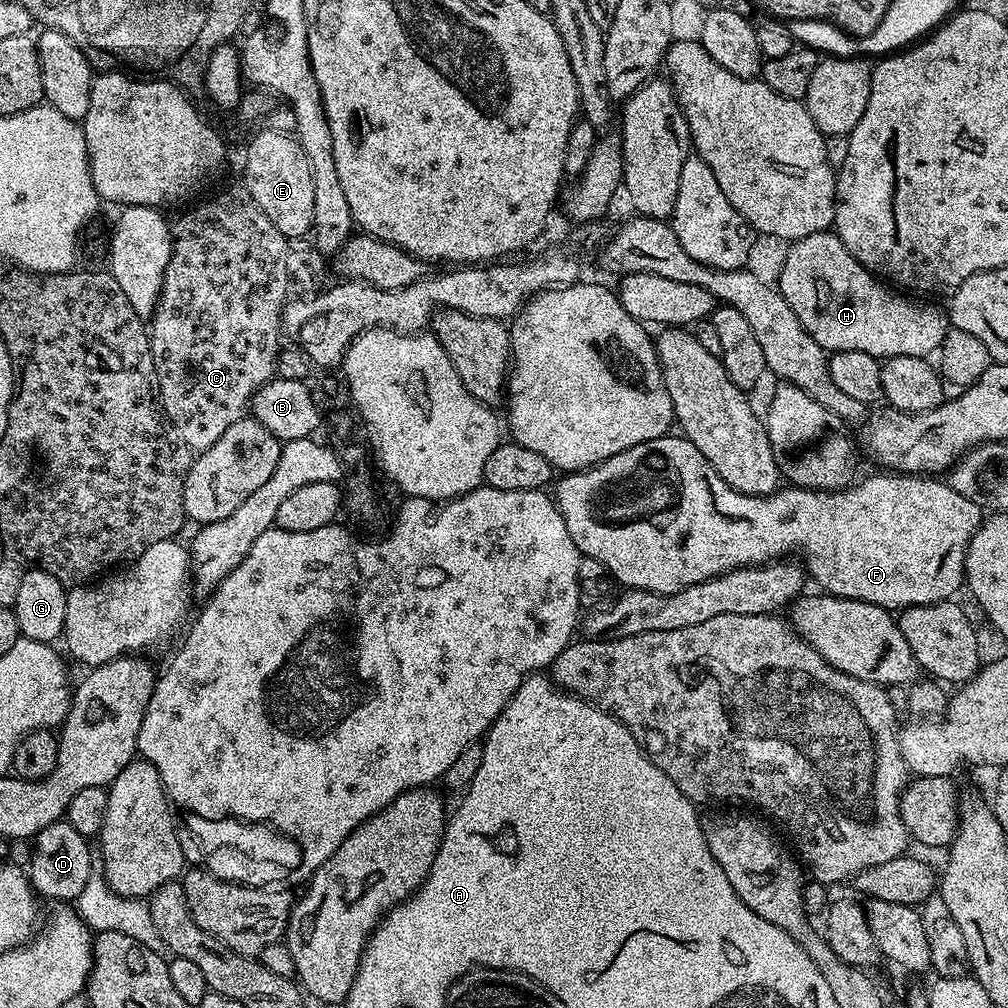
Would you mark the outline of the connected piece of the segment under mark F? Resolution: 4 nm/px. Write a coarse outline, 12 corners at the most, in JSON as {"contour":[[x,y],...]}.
{"contour":[[680,434],[561,475],[581,554],[674,594],[794,551],[903,610],[965,583],[940,478],[771,496]]}

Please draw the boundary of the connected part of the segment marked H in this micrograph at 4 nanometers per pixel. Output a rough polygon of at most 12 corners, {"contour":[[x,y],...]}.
{"contour":[[835,231],[778,281],[825,346],[931,357],[950,321],[873,276]]}

